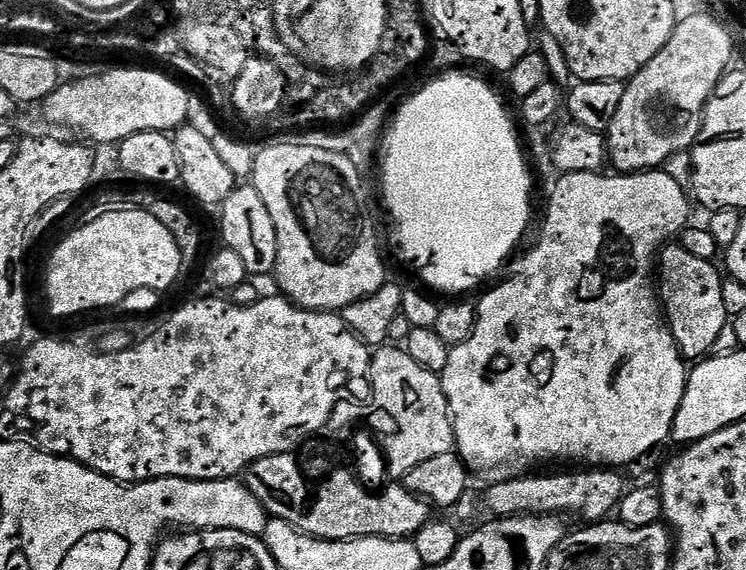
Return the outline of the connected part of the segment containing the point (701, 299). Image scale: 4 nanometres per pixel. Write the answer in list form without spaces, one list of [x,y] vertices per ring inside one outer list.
[[[676,242],[669,243],[658,257],[658,296],[662,301],[662,311],[667,319],[668,329],[674,334],[680,353],[688,362],[705,359],[712,352],[714,342],[718,342],[718,334],[722,334],[722,330],[730,324],[726,305],[722,302],[724,280],[716,273],[716,266],[713,261],[694,258],[690,250],[681,248]]]

